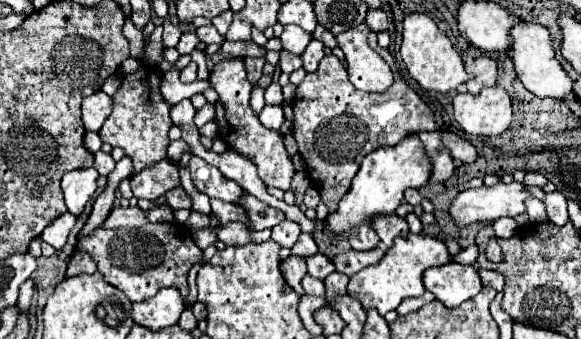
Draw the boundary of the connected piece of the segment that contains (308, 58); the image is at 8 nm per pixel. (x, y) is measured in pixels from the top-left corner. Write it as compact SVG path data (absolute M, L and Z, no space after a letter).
M313 38L313 40L309 42L309 46L305 48L303 56L301 56L301 58L303 58L303 68L305 68L307 72L315 72L323 56L325 56L325 46L323 46L323 42L319 42L319 40Z

